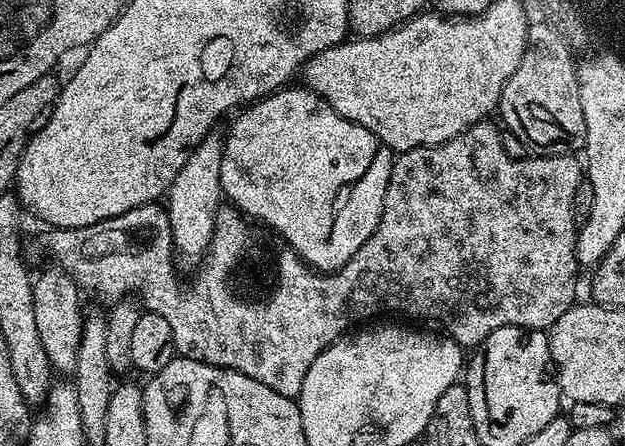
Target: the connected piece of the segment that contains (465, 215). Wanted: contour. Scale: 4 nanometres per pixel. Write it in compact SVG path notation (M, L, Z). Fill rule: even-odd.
M482 121L471 125L463 133L459 133L455 137L451 137L446 143L440 143L434 147L416 147L410 151L402 151L394 158L393 168L391 169L391 177L389 178L389 184L387 185L387 197L383 201L383 213L379 217L379 225L375 229L375 233L371 233L371 237L367 237L367 241L363 241L363 245L359 245L359 253L355 253L355 257L351 257L351 261L347 261L347 265L343 265L338 271L331 271L328 273L322 273L320 271L314 271L309 264L304 263L299 256L297 256L297 250L294 247L289 246L288 243L282 241L280 238L271 237L270 232L265 229L258 229L246 216L242 215L236 207L232 205L222 206L221 210L217 212L217 220L215 221L215 229L213 230L213 240L209 246L209 252L205 255L204 259L200 260L199 266L196 268L197 276L193 279L193 284L190 287L185 287L183 280L177 276L178 264L175 262L175 252L173 249L173 238L171 237L171 225L169 224L169 212L165 210L164 206L160 202L156 203L144 203L141 207L131 209L127 213L119 213L119 217L111 217L107 221L99 221L95 225L87 225L86 227L58 227L56 229L46 230L46 235L41 239L41 247L50 255L52 262L61 270L67 272L77 282L78 288L82 292L88 293L90 291L93 295L98 295L101 299L109 299L108 301L116 301L126 297L136 297L143 304L145 311L154 311L159 313L159 317L164 317L167 320L167 325L171 325L171 333L173 334L173 346L178 356L194 359L195 361L203 361L207 365L215 365L216 367L226 367L232 371L238 371L243 373L247 377L251 377L255 381L259 381L263 385L267 385L267 389L275 389L275 393L283 393L290 397L296 397L301 394L303 389L303 377L307 377L307 369L311 369L311 361L315 361L315 357L319 357L319 353L323 353L323 349L330 347L335 340L341 338L346 334L360 319L369 319L373 314L385 315L390 311L393 315L406 315L409 319L422 319L425 324L430 328L436 329L438 332L444 333L448 338L453 339L462 347L462 349L476 349L481 346L481 342L487 338L495 329L500 327L528 327L530 329L548 329L553 326L555 321L559 321L559 317L563 317L563 313L567 313L569 307L574 306L577 295L577 271L579 272L579 264L577 261L577 233L579 230L579 224L576 219L573 218L573 202L575 201L575 193L577 192L577 186L583 181L583 167L580 162L577 163L572 159L572 154L566 153L564 155L550 155L546 154L544 157L537 157L541 159L533 159L534 157L526 157L524 159L512 159L511 156L503 149L503 141L501 140L501 131L498 128L492 127L492 122Z

